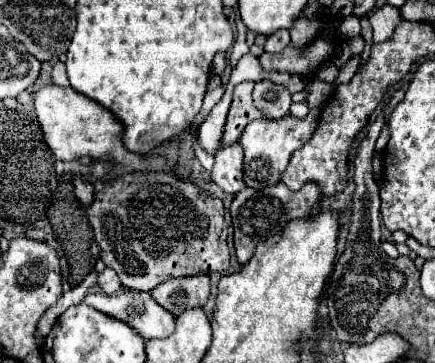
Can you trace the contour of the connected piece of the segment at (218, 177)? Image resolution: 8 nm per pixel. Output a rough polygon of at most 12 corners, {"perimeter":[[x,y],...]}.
{"perimeter":[[235,142],[215,154],[211,180],[235,196],[245,188],[243,148]]}

